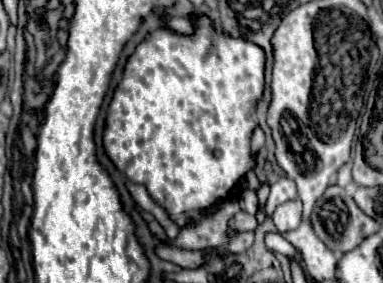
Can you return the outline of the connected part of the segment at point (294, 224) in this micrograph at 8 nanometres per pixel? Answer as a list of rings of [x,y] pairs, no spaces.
[[[285,201],[285,205],[279,205],[273,213],[273,221],[279,233],[297,229],[301,223],[301,201]]]

